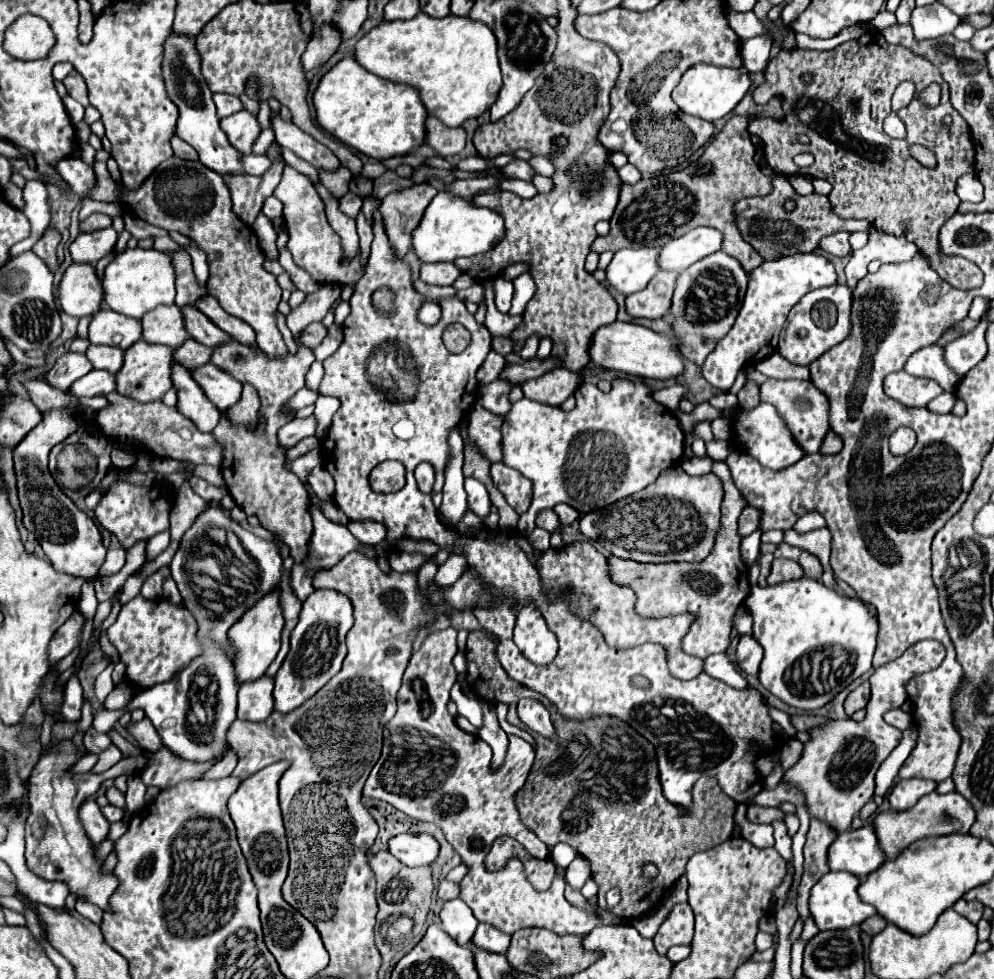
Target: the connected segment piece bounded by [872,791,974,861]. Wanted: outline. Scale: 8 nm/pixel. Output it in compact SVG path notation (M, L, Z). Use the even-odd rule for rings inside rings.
M930 793L922 797L912 809L906 811L882 811L874 819L874 831L878 837L878 843L886 855L888 861L896 859L902 849L906 849L910 843L924 839L924 837L934 837L934 835L952 835L952 833L968 833L968 829L974 823L974 809L972 805L960 797L960 793Z

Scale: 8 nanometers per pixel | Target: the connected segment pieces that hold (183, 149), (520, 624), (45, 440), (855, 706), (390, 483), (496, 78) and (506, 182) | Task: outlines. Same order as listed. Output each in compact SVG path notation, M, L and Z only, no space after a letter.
M174 135L174 137L170 139L170 145L172 145L172 151L174 151L176 157L180 157L180 159L190 159L190 161L196 161L196 159L198 159L196 151L194 151L186 141L182 141L180 137Z
M528 599L518 611L514 643L520 653L536 665L548 665L558 653L556 635L548 629L546 619L540 615L540 609L532 599Z
M72 409L46 411L42 423L36 425L14 449L14 467L18 477L18 497L24 513L24 527L36 535L46 557L52 561L52 567L60 573L78 575L82 579L96 579L106 557L102 535L96 523L60 491L48 471L50 449L64 441L78 427L80 421Z
M864 681L862 685L858 685L858 687L846 697L846 701L844 701L844 711L846 711L846 715L850 717L850 715L854 715L858 709L866 707L868 697L870 697L870 685L868 685L868 681Z
M384 461L370 473L370 483L374 491L390 493L404 487L404 465L400 461Z
M418 13L408 21L382 21L378 27L358 39L354 57L374 75L418 89L428 115L436 115L436 119L448 127L458 127L466 119L478 117L490 109L502 87L502 75L496 57L496 37L484 23L470 21L468 17L448 15L444 19L434 19L426 13Z
M504 179L499 183L498 187L500 190L510 191L523 199L530 199L538 193L532 183L519 179Z

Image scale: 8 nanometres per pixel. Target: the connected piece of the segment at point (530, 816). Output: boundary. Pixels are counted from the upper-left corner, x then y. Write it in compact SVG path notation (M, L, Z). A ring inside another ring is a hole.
M546 701L545 705L552 715L556 737L548 741L532 735L536 741L536 759L528 775L528 783L524 783L524 787L516 793L516 807L520 811L520 819L546 845L552 847L556 843L566 843L578 855L588 859L592 879L598 883L598 905L602 909L608 909L606 893L612 887L618 887L622 901L610 911L622 919L640 917L652 907L656 907L662 893L682 877L688 859L696 851L706 851L732 837L736 801L730 797L720 799L720 787L716 785L716 779L704 775L694 783L690 807L676 807L674 803L668 803L660 791L656 751L638 731L614 717L570 721L558 715L556 707L549 701ZM646 861L658 865L660 869L656 877L658 893L654 893L656 881L646 881L640 877L640 867Z

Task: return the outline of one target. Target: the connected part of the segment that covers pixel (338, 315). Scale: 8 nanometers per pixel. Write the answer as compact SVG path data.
M340 301L334 311L335 324L342 326L347 316L350 314L351 308L349 301Z

